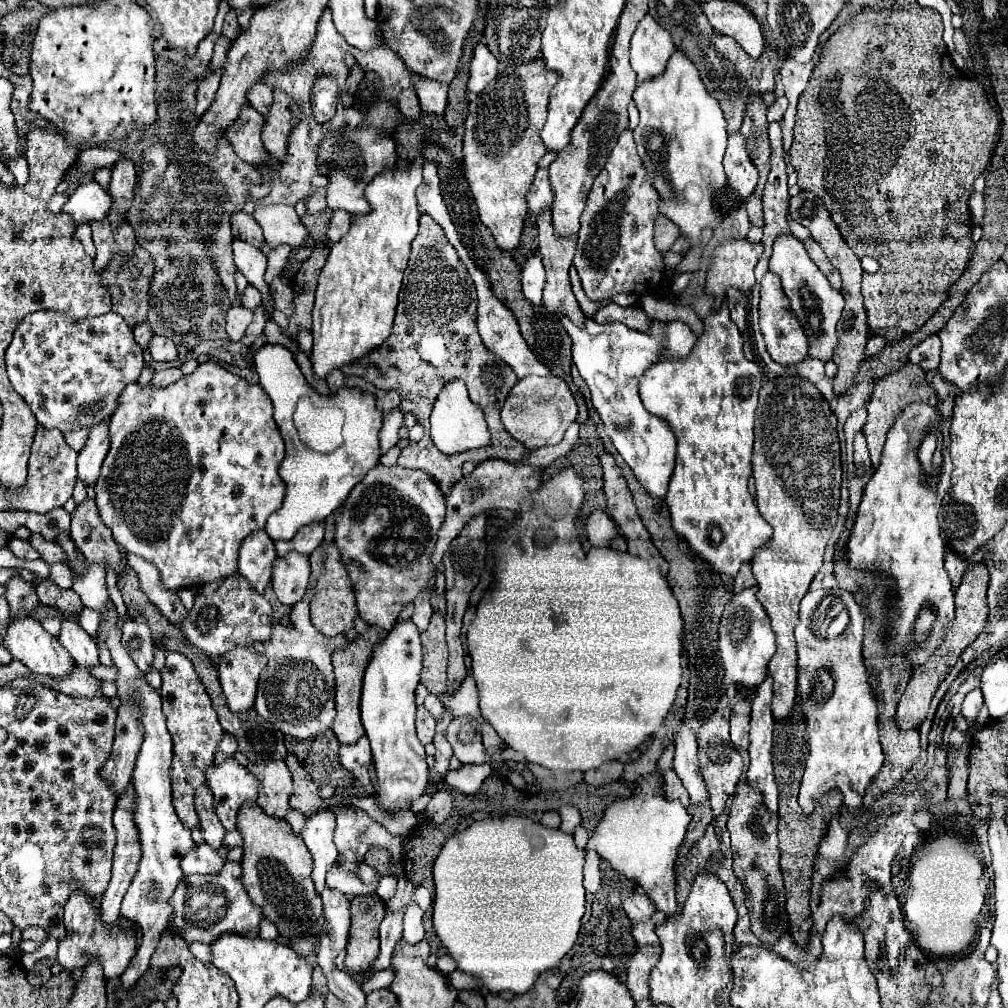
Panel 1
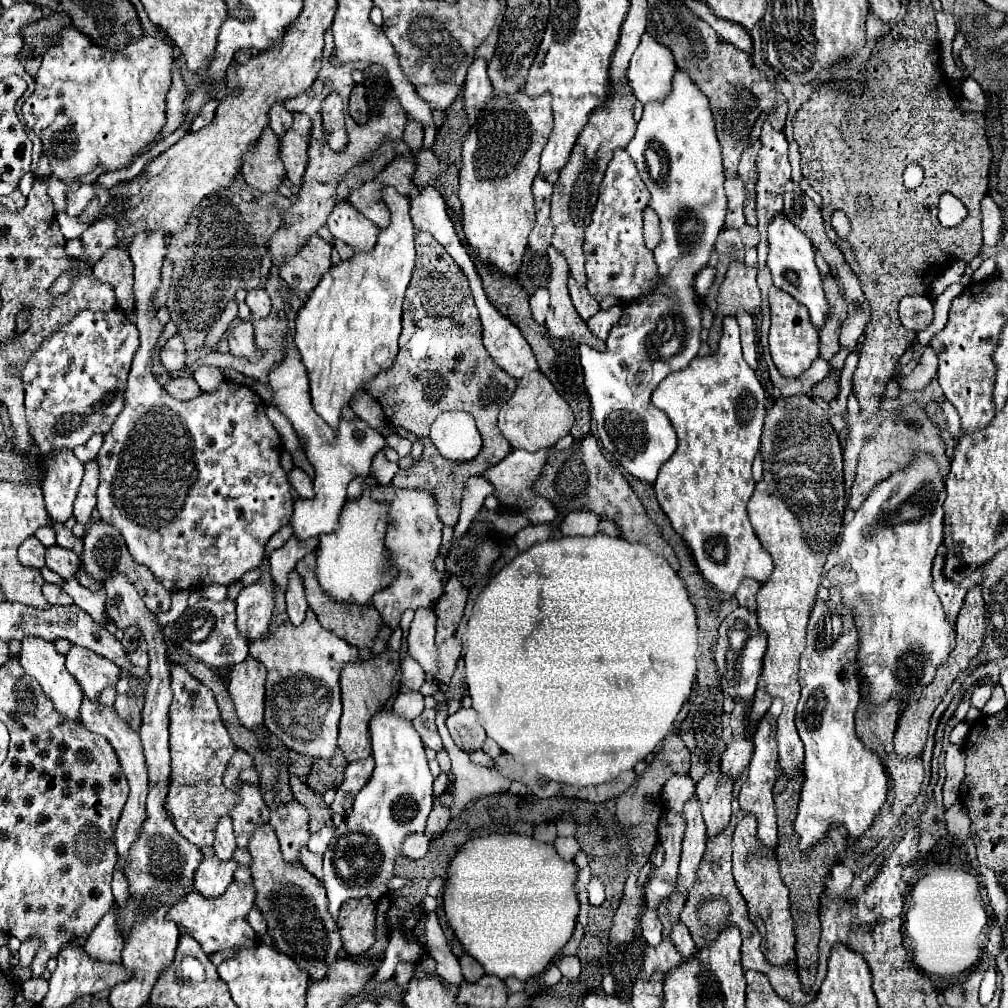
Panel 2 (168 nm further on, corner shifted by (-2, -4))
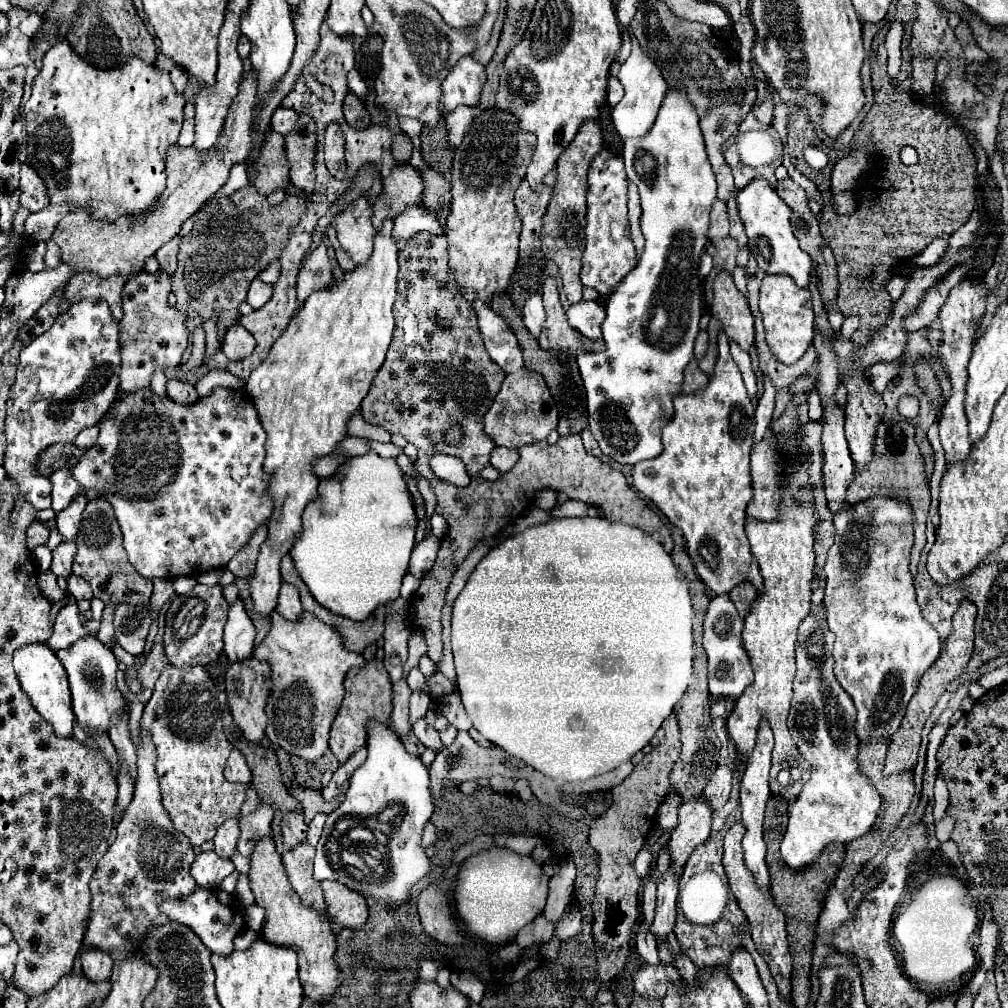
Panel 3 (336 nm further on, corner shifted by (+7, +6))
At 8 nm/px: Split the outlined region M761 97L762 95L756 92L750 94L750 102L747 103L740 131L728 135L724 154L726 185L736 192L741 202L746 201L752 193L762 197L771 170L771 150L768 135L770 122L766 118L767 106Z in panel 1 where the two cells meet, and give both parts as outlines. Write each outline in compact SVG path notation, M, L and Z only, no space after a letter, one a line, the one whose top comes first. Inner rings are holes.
M756 92L750 94L743 123L740 128L747 144L747 152L756 166L758 182L754 195L762 197L769 171L771 170L771 150L768 135L770 122L766 118L767 106L762 95Z
M741 131L728 135L723 164L726 185L736 192L741 202L746 201L748 196L754 193L759 172L748 155L747 144Z

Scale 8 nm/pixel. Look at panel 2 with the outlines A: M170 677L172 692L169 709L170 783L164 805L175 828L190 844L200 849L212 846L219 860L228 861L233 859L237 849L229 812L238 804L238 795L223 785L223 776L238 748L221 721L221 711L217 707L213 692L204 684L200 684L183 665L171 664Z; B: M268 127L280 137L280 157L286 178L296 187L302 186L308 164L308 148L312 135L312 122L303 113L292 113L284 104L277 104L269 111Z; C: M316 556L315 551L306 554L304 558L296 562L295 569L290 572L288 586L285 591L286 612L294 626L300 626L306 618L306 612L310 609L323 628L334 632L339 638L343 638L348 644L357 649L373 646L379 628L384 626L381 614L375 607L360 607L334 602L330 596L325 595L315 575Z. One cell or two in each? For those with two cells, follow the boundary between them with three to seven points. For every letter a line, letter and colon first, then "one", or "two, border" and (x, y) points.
A: two, border (228, 815), (222, 816), (216, 822), (212, 845)
B: two, border (293, 113), (291, 127), (280, 137)
C: two, border (294, 570), (302, 581), (308, 608)

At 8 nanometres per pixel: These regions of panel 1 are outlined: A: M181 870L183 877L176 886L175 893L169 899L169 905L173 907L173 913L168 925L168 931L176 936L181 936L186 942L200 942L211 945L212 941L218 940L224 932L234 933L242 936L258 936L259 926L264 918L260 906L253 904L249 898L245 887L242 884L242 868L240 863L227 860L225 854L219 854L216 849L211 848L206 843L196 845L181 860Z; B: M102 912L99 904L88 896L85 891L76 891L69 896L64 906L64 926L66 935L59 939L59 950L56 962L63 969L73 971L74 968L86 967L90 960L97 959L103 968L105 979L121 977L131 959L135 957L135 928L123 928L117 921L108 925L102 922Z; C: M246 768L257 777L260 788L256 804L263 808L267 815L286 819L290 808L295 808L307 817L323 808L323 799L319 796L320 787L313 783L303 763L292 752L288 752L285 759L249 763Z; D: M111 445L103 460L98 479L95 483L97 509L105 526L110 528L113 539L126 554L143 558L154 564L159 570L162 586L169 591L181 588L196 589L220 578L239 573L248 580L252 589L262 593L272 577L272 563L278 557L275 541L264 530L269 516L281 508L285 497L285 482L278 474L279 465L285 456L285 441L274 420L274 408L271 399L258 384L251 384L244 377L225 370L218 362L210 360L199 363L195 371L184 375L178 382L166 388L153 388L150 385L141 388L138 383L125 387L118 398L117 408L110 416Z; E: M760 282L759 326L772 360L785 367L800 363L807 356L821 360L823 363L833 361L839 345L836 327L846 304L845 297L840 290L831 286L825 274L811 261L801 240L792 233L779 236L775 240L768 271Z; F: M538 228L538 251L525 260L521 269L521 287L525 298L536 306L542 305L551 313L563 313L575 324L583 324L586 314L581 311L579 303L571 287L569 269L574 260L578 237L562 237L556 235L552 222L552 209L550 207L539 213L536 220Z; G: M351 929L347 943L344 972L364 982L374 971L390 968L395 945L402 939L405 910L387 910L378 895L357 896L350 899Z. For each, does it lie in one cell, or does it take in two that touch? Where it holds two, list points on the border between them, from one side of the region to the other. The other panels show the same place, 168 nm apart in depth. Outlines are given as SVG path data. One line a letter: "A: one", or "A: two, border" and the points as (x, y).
A: two, border (226, 859), (219, 871), (209, 874), (191, 874), (183, 877)
B: one
C: two, border (285, 759), (292, 786), (292, 794), (288, 800), (290, 807)
D: two, border (263, 529), (256, 529), (242, 541), (238, 548), (238, 572)
E: two, border (768, 271), (779, 279), (789, 301), (790, 310), (806, 337), (808, 355)
F: two, border (538, 250), (545, 270), (545, 280), (541, 294), (542, 304)
G: two, border (387, 910), (378, 926), (379, 951), (377, 957), (372, 962), (374, 970)

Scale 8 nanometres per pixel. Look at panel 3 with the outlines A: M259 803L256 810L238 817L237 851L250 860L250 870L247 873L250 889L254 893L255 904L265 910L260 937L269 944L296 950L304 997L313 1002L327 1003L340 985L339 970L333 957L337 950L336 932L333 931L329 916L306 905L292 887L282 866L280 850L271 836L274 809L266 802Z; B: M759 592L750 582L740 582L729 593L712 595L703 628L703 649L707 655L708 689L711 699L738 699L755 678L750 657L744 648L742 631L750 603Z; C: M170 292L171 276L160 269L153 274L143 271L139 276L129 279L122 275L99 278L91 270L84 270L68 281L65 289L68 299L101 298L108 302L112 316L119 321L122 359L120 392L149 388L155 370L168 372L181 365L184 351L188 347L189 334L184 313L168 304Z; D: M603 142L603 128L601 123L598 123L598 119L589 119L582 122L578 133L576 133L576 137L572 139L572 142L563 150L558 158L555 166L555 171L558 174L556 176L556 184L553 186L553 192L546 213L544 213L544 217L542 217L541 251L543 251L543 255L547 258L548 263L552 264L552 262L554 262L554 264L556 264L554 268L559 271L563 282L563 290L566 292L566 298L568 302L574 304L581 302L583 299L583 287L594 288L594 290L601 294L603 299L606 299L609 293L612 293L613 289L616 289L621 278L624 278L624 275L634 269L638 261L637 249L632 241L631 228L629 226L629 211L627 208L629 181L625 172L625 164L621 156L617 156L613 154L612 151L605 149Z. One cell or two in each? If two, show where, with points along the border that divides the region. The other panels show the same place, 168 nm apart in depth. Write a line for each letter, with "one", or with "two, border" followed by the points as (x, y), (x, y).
A: two, border (270, 835), (263, 835), (254, 844), (249, 857)
B: two, border (729, 593), (729, 598), (736, 607), (737, 612), (744, 619)
C: two, border (127, 279), (122, 289), (121, 308), (123, 316), (118, 320)
D: two, border (603, 147), (590, 162), (586, 174), (584, 246), (578, 273), (579, 280), (583, 286)

